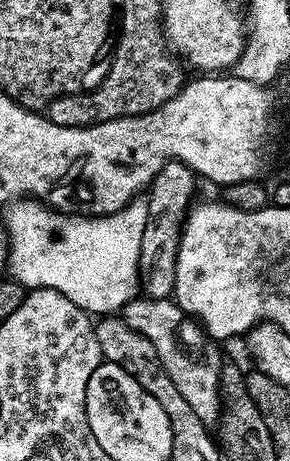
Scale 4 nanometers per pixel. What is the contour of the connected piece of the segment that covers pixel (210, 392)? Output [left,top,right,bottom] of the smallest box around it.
[123,295,223,427]

